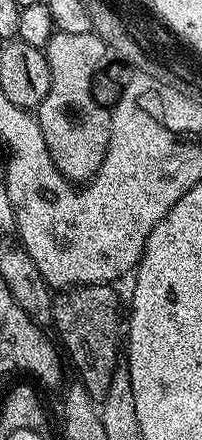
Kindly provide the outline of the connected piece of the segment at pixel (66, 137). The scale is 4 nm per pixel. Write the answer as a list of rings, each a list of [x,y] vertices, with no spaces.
[[[55,31],[44,48],[49,60],[52,84],[48,96],[36,107],[36,117],[44,132],[50,158],[64,177],[85,184],[102,167],[110,143],[112,114],[94,99],[94,78],[108,54],[107,45],[94,32],[60,33]]]

